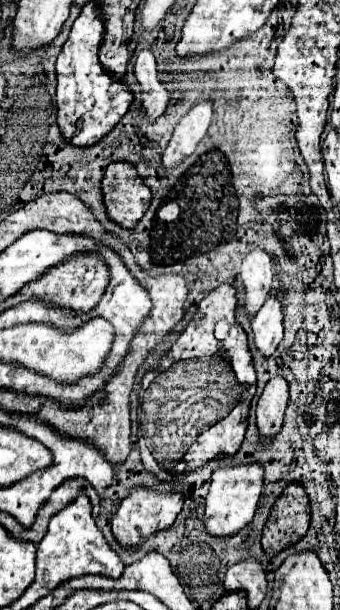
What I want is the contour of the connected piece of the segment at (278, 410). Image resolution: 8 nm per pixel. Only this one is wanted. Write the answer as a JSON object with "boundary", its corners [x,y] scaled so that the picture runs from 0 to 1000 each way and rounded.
{"boundary":[[[806,616],[782,626],[776,643],[753,666],[759,705],[771,715],[806,715],[824,705],[841,666],[847,666],[847,626],[829,616]]]}

